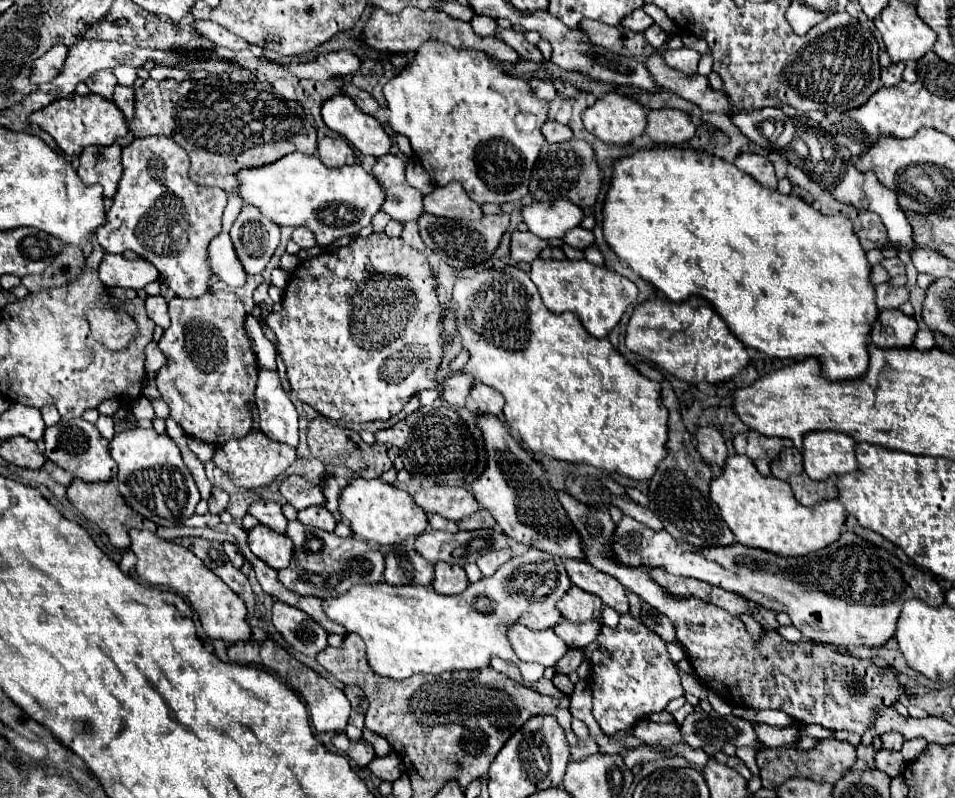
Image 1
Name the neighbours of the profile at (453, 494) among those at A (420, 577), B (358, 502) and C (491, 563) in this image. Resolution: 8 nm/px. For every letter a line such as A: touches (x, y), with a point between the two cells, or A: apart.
A: apart
B: touches (419, 505)
C: apart

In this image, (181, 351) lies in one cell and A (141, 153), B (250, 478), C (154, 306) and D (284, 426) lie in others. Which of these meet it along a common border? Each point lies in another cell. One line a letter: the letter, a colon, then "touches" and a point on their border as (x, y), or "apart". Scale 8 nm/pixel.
A: touches (193, 297)
B: touches (235, 438)
C: touches (168, 315)
D: touches (255, 389)

